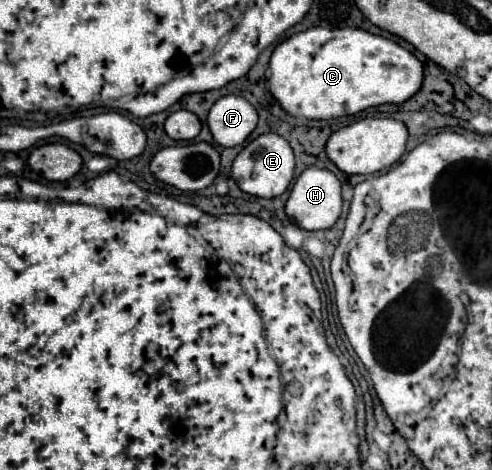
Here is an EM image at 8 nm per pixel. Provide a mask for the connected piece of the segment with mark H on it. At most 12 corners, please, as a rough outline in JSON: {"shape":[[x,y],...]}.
{"shape":[[305,168],[285,214],[303,230],[341,216],[339,178]]}

